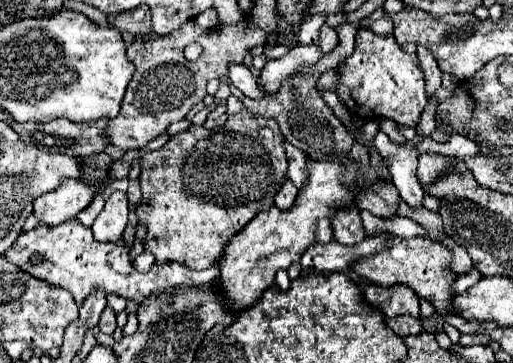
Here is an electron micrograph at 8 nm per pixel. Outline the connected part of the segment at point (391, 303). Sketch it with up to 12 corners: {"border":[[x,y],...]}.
{"border":[[370,284],[364,300],[388,318],[420,312],[418,296],[406,286]]}

